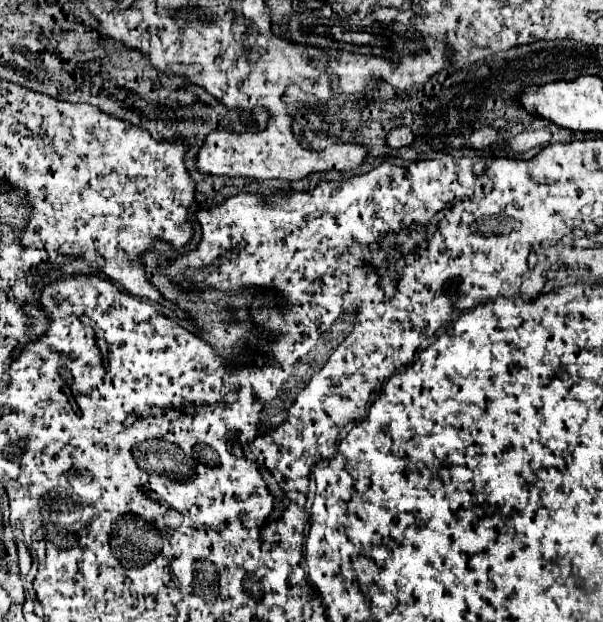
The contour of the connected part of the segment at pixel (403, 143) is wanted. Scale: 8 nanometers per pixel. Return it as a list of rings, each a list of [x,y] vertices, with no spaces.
[[[396,127],[388,133],[388,147],[390,149],[408,147],[412,141],[414,141],[414,133],[410,131],[410,127]]]

